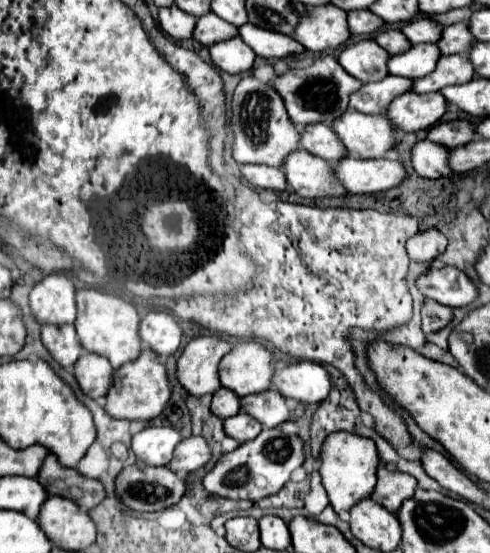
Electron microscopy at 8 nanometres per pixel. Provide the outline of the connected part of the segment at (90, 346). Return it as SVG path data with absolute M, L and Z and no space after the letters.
M80 289L76 305L78 305L78 315L74 325L78 339L86 351L110 359L110 363L116 369L122 367L124 363L134 361L142 353L142 339L138 333L140 317L136 307L128 299L96 289Z

